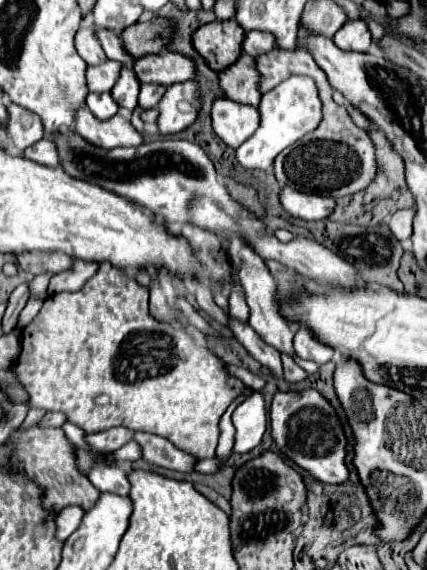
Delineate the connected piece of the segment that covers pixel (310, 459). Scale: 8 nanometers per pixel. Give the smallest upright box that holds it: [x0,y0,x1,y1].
[270,389,348,485]

